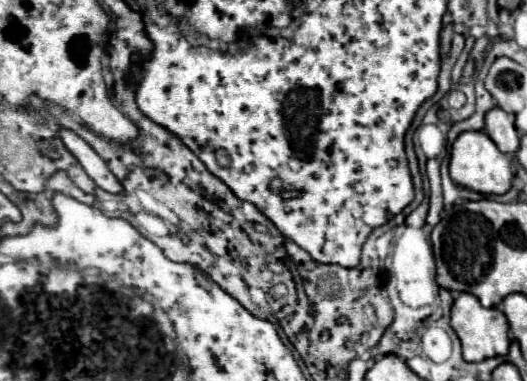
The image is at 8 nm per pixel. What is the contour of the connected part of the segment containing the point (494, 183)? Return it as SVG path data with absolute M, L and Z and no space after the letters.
M465 131L461 133L455 143L451 145L451 159L449 159L449 175L461 187L483 195L501 195L511 189L511 157L501 153L497 145L485 135L483 131Z

